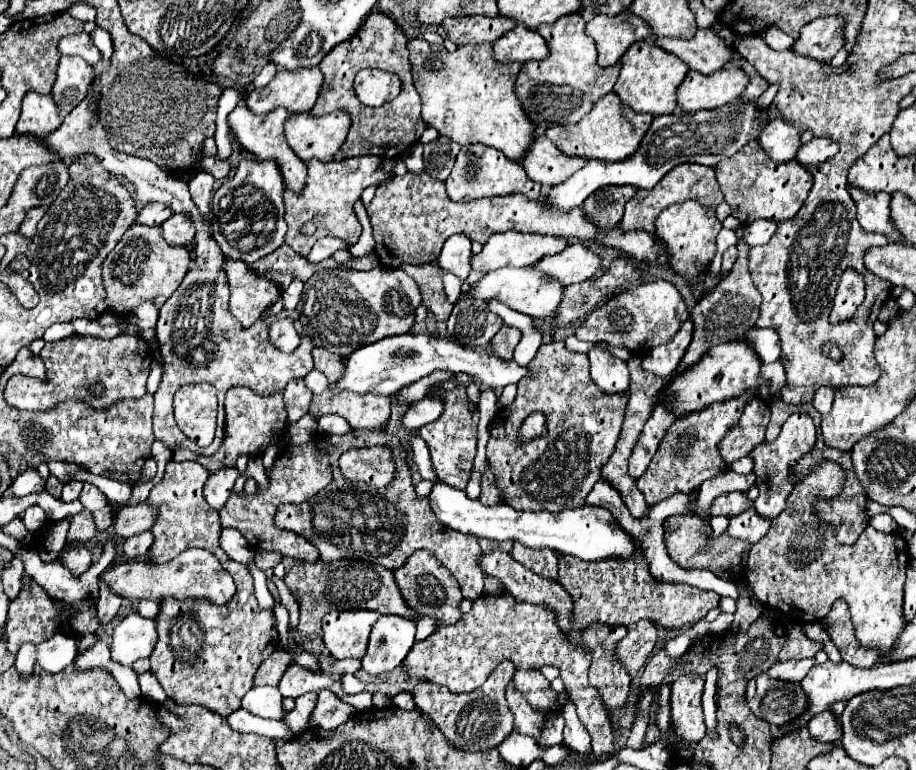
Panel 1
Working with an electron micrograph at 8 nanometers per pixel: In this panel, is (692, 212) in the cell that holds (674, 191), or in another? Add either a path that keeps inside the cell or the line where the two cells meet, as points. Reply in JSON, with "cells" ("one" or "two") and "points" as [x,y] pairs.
{"cells":"two","points":[[655,238],[656,218],[658,218],[664,208],[668,208],[672,204],[683,204],[688,200],[693,200],[703,207],[715,209]]}

